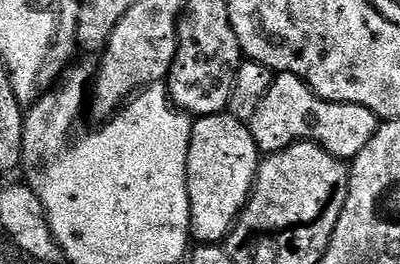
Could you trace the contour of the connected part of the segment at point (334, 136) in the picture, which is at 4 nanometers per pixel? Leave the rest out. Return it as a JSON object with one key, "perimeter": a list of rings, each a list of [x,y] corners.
{"perimeter":[[[276,74],[249,126],[253,141],[264,156],[289,149],[294,143],[316,143],[321,149],[333,153],[333,157],[353,161],[361,149],[373,141],[380,122],[372,111],[361,105],[325,101],[296,75]]]}

